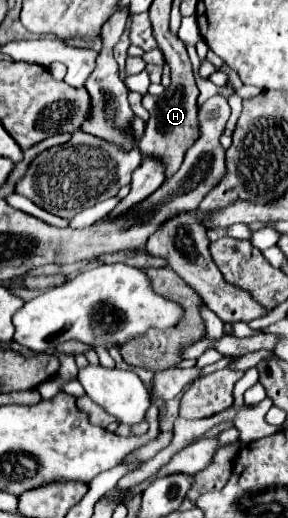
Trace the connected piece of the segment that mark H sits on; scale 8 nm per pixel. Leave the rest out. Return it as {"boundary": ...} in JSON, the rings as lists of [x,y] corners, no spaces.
{"boundary":[[[158,45],[164,53],[166,63],[172,69],[172,85],[162,93],[160,99],[142,99],[144,109],[150,113],[150,121],[146,125],[146,131],[142,135],[142,139],[138,141],[138,149],[142,151],[142,155],[156,155],[160,159],[166,161],[166,177],[174,175],[176,169],[180,167],[184,153],[188,151],[188,147],[192,147],[192,143],[196,141],[198,133],[196,133],[196,115],[198,115],[198,107],[196,107],[196,99],[200,95],[196,79],[194,79],[194,71],[192,71],[192,63],[188,59],[186,47],[184,45]]]}

